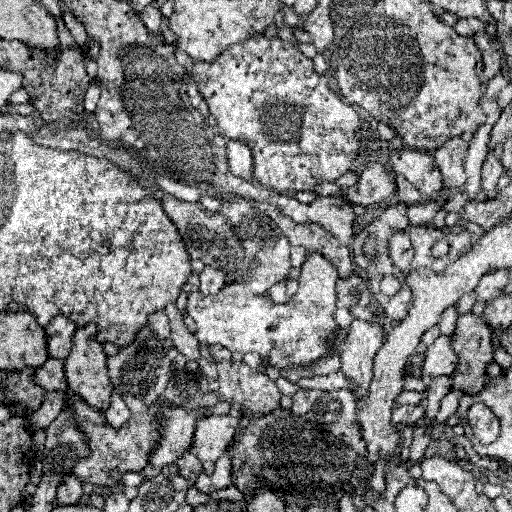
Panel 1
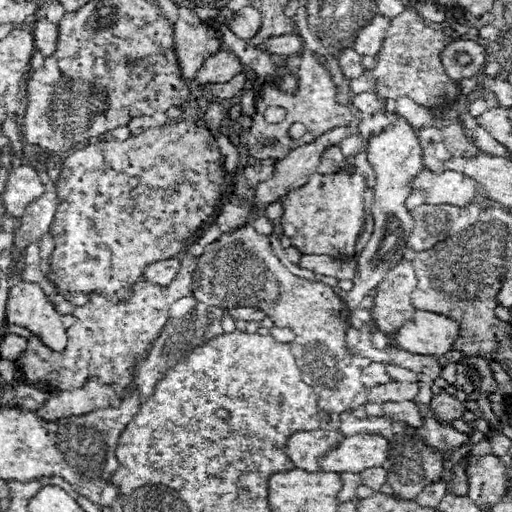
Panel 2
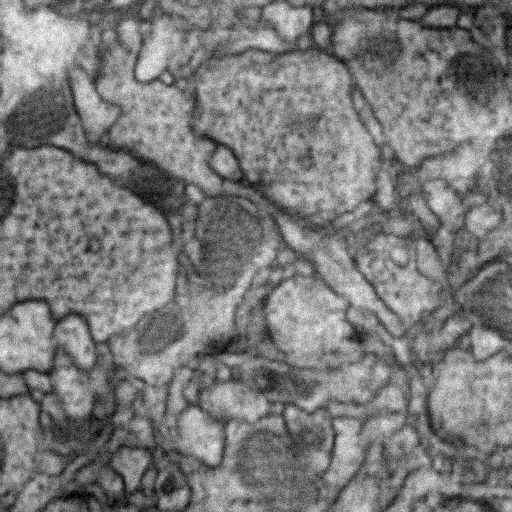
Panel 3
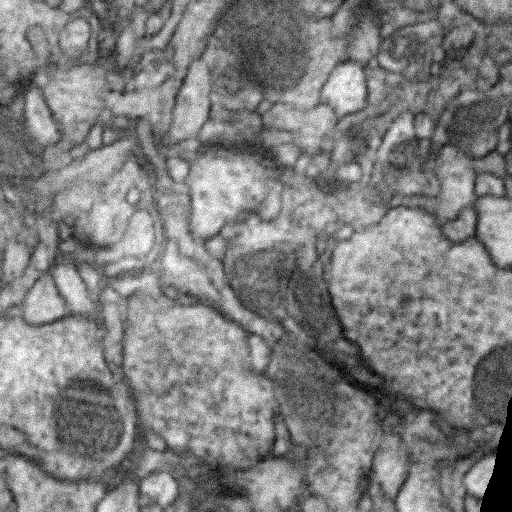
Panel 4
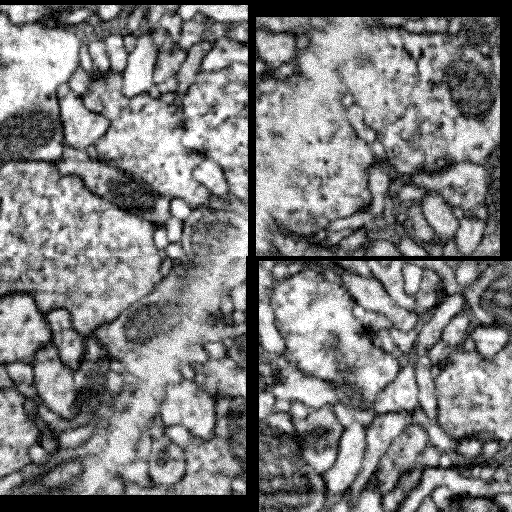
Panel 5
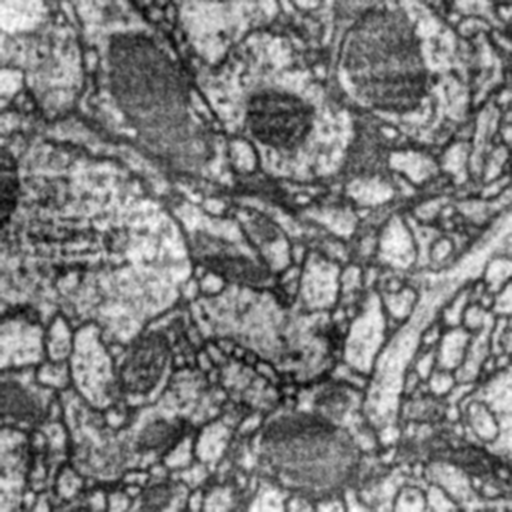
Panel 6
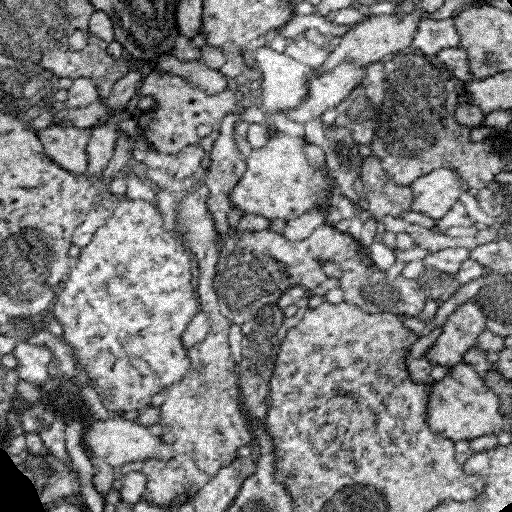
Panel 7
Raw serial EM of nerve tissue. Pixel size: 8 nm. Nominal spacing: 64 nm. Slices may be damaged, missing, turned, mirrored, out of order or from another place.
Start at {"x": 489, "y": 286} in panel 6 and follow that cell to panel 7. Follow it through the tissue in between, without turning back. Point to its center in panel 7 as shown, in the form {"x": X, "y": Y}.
{"x": 181, "y": 49}

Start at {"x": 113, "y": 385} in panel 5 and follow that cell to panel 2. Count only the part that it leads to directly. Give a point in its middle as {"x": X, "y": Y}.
{"x": 406, "y": 411}

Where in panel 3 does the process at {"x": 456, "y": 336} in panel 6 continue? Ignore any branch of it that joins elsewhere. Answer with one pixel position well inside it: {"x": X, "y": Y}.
{"x": 310, "y": 390}

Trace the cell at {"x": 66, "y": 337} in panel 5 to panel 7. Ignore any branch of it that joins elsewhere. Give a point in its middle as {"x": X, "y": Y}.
{"x": 421, "y": 370}

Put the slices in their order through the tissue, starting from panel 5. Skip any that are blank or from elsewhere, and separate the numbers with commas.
5, 3, 2, 7, 4, 1, 6

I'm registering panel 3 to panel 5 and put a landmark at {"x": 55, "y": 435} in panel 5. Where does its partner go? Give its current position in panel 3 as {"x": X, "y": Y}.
{"x": 70, "y": 443}

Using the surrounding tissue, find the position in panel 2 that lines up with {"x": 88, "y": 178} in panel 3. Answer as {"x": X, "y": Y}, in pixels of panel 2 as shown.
{"x": 155, "y": 411}

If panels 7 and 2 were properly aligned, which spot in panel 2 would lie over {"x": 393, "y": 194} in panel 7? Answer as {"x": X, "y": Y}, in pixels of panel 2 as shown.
{"x": 399, "y": 303}

